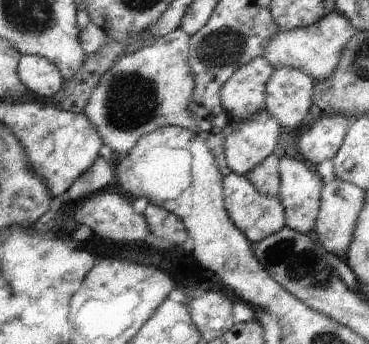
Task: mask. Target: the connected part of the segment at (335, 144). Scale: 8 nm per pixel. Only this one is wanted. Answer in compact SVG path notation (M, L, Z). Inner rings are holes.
M339 113L323 114L299 139L298 147L302 158L317 166L325 159L335 157L345 139L351 120L350 117Z

